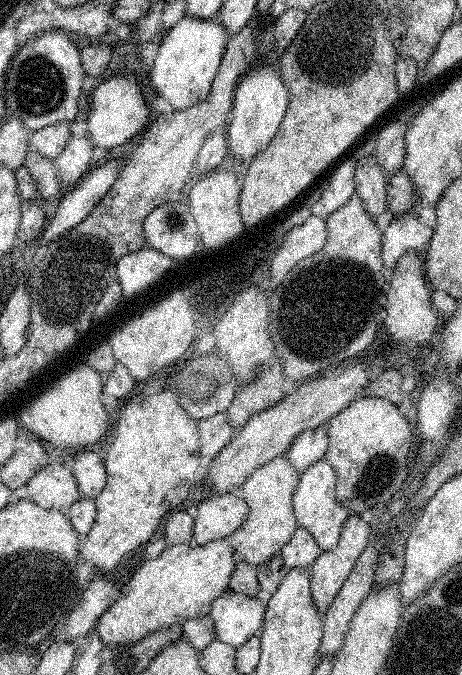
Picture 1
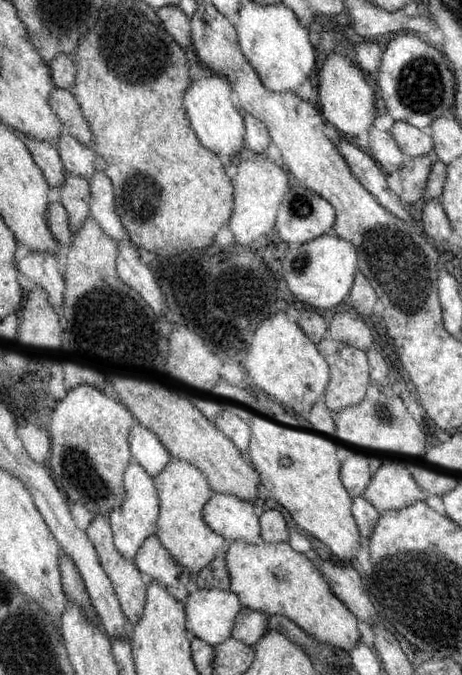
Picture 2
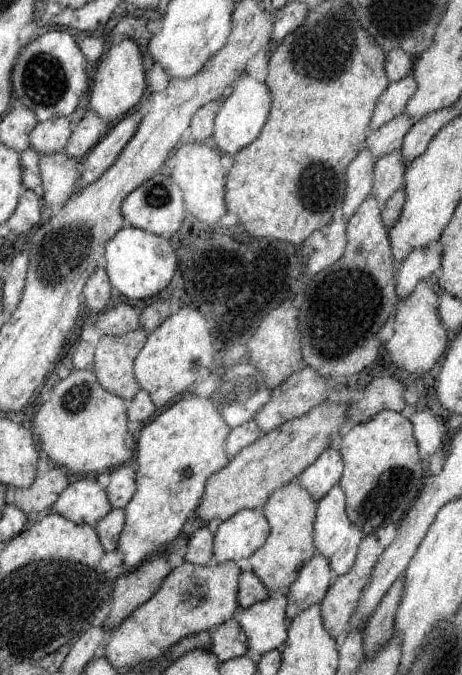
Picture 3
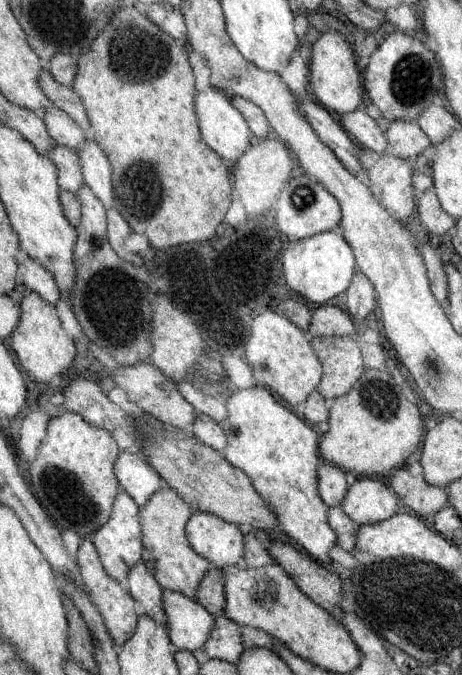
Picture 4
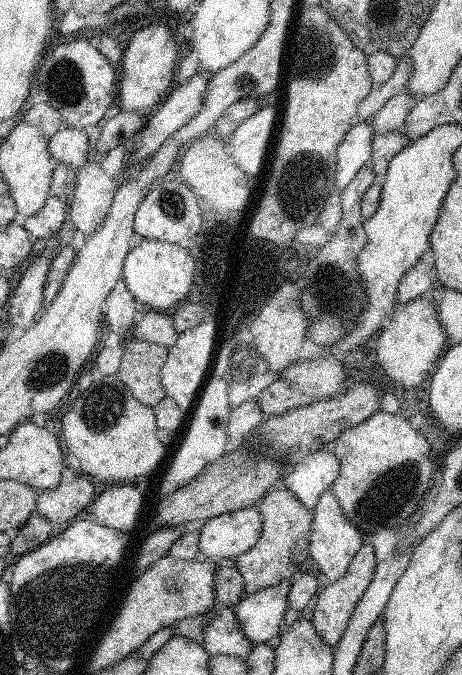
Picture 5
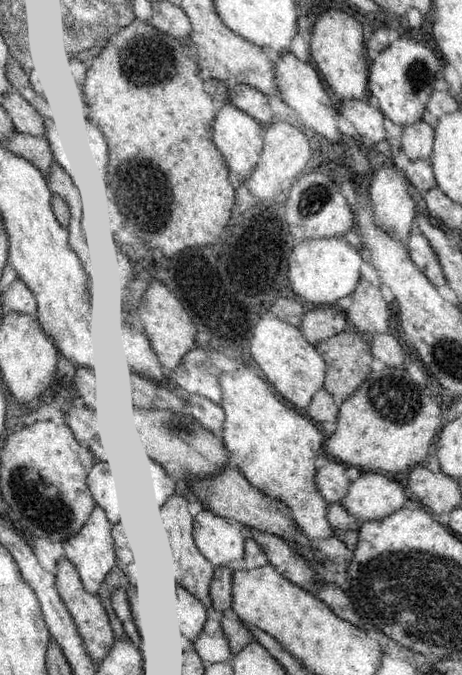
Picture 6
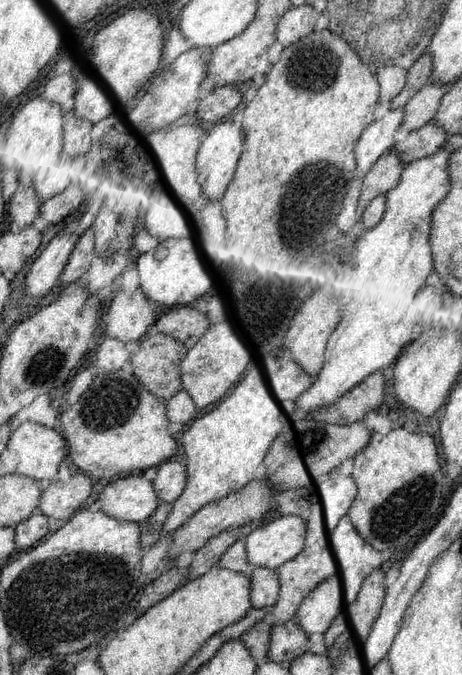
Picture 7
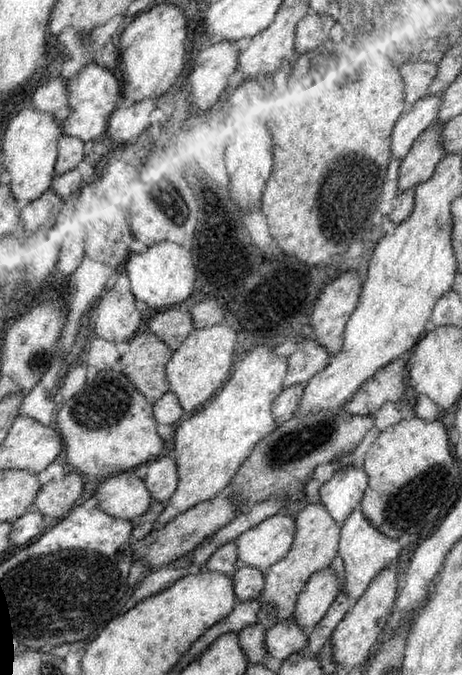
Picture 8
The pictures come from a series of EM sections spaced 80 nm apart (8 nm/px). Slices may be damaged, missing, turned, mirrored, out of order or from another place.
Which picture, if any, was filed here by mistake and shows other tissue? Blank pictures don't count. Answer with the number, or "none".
none

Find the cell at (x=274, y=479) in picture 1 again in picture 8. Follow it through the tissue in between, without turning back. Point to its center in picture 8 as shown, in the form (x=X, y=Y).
(x=318, y=535)

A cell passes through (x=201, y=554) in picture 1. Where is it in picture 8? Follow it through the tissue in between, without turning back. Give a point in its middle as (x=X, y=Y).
(x=137, y=652)

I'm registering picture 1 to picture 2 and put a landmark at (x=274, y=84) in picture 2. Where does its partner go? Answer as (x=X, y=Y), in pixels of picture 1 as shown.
(x=198, y=94)

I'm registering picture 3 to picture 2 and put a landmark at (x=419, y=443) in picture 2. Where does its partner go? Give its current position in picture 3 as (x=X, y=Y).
(x=36, y=424)

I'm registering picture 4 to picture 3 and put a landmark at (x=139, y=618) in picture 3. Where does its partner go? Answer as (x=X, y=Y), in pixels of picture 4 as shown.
(x=322, y=618)

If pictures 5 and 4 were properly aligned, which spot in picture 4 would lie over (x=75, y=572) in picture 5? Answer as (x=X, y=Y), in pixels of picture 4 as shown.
(x=410, y=564)

